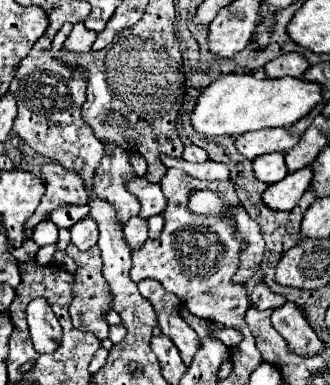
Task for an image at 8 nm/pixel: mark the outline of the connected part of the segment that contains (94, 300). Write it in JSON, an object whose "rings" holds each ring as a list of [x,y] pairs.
{"rings":[[[70,244],[66,248],[68,256],[76,262],[78,270],[76,270],[76,276],[74,276],[74,288],[72,288],[72,294],[74,294],[74,300],[70,304],[70,318],[72,318],[72,324],[76,330],[84,330],[84,332],[92,332],[96,338],[100,340],[106,340],[108,336],[108,324],[104,322],[102,314],[110,308],[110,292],[108,292],[108,284],[104,282],[104,276],[100,274],[102,272],[102,260],[100,260],[100,248],[90,248],[86,252],[80,252],[74,244]]]}

